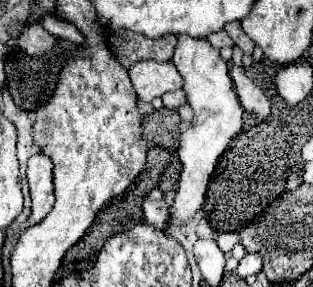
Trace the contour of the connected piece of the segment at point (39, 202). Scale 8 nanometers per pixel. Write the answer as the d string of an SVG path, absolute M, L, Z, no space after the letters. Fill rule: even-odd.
M32 155L28 159L28 183L32 195L32 213L24 227L40 223L54 207L54 187L52 187L52 161L44 155Z

